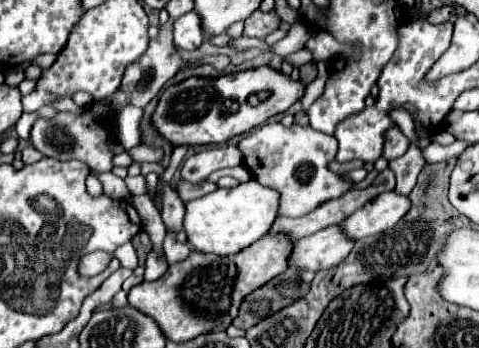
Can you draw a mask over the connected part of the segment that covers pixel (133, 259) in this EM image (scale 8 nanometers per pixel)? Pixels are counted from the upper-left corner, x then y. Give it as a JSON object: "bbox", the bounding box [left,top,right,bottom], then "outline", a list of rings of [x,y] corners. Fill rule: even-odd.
{"bbox":[115,242,137,270],"outline":[[[131,242],[123,244],[123,246],[115,252],[115,258],[121,262],[121,266],[123,266],[123,268],[133,270],[133,268],[137,266],[137,254],[135,254],[135,248],[133,248],[133,244],[131,244]]]}

